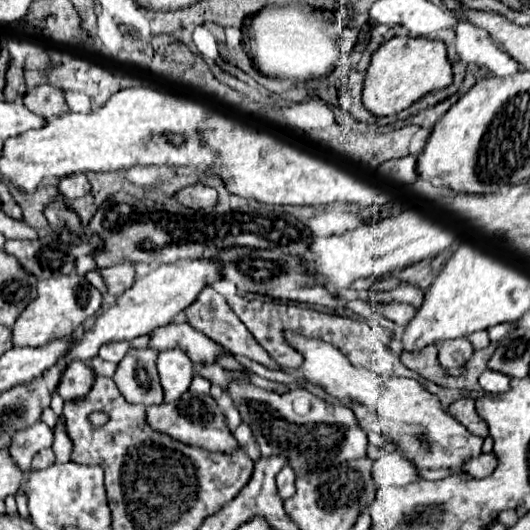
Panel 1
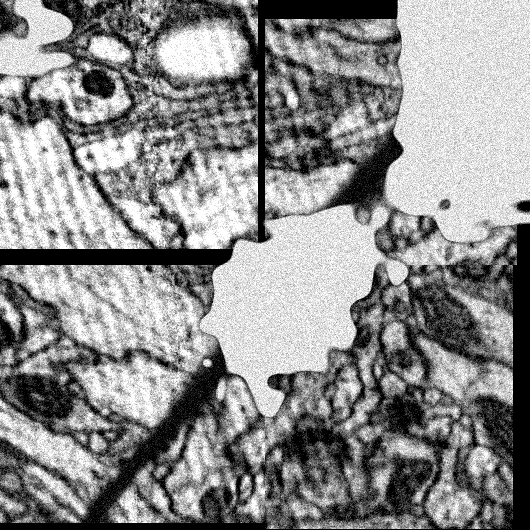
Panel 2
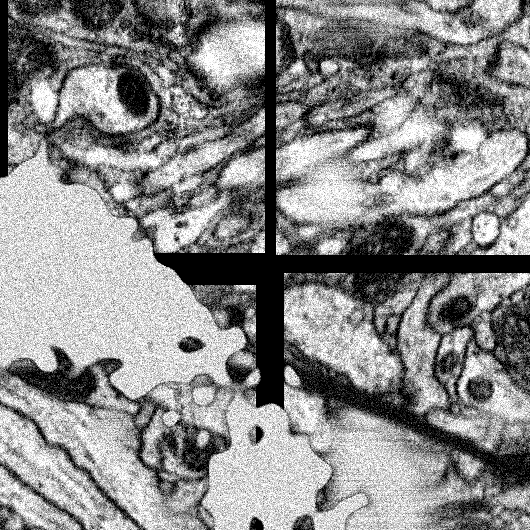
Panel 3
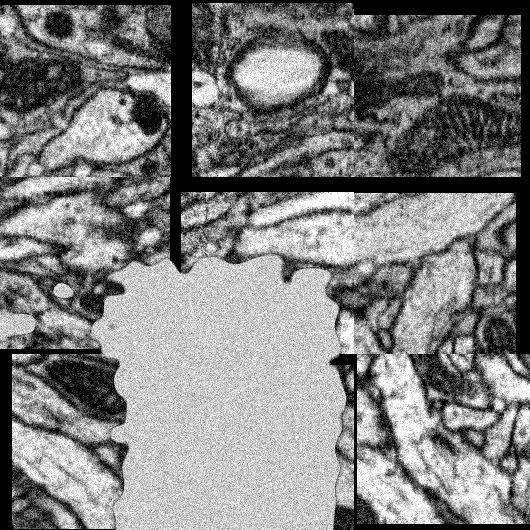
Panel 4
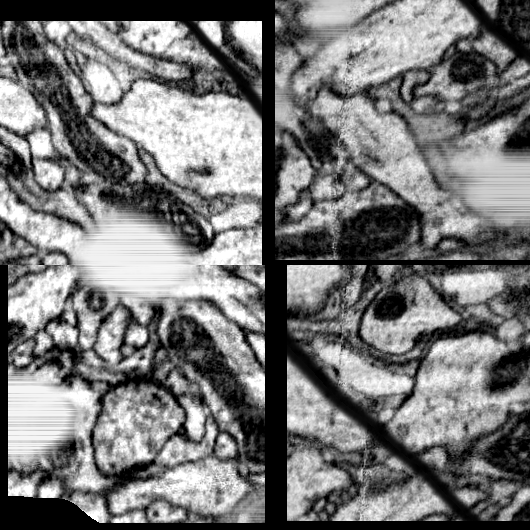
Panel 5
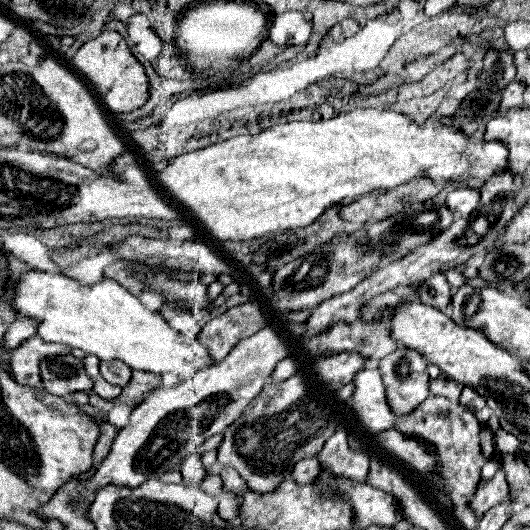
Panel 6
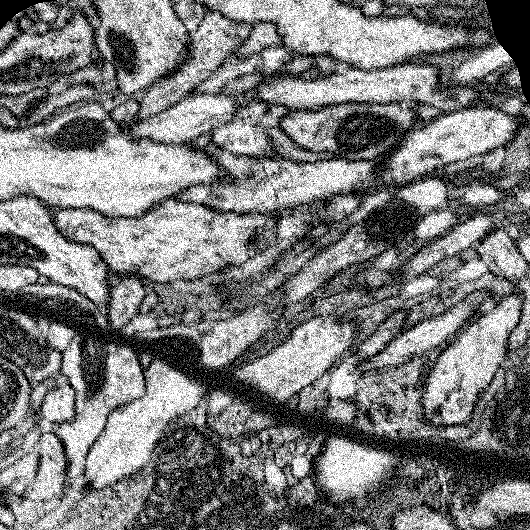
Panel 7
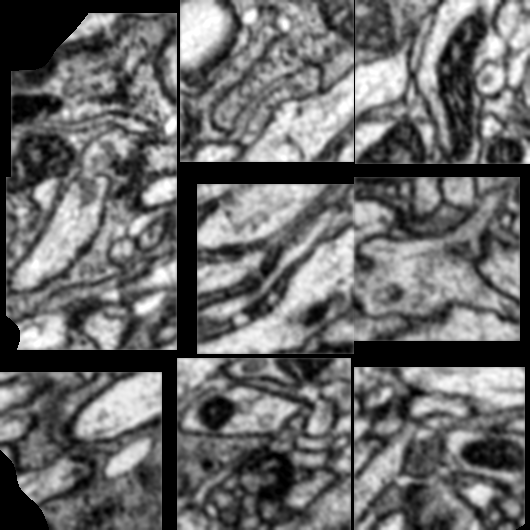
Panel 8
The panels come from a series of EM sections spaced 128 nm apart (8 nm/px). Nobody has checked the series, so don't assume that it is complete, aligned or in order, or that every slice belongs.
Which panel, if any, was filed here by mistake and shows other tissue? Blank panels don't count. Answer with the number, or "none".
none

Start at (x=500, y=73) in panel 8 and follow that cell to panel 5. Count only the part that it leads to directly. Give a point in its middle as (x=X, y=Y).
(x=46, y=173)

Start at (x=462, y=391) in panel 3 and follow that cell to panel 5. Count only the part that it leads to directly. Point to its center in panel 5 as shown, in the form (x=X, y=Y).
(x=65, y=337)

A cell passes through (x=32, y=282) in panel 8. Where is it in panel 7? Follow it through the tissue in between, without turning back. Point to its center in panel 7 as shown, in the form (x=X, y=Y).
(x=465, y=367)

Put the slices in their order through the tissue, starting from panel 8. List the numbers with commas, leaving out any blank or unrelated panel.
8, 7, 4, 3, 2, 5, 6, 1

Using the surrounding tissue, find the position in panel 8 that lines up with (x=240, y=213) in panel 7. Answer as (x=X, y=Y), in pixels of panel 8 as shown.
(x=336, y=328)

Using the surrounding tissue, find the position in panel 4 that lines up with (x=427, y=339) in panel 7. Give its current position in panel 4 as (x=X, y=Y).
(x=117, y=182)

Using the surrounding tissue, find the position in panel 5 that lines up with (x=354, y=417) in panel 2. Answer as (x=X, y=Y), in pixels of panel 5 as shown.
(x=95, y=376)

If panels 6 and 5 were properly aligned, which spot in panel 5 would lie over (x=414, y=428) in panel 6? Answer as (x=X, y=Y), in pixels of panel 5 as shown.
(x=85, y=364)

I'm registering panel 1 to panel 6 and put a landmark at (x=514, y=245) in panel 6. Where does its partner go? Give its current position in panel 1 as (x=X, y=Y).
(x=28, y=243)

